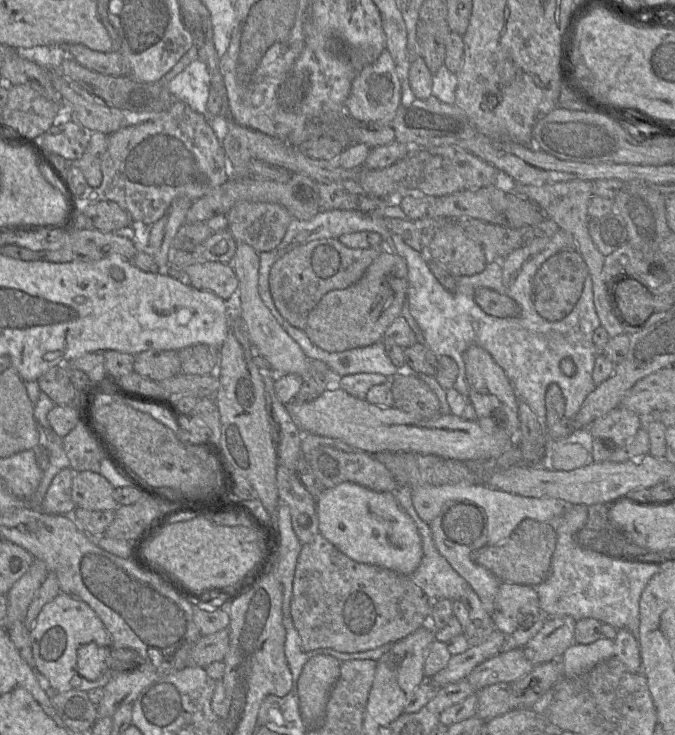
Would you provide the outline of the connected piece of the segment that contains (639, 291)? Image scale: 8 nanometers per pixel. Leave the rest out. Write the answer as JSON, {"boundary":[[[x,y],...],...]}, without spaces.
{"boundary":[[[635,279],[621,281],[615,298],[623,318],[632,326],[643,325],[653,312],[653,294]]]}

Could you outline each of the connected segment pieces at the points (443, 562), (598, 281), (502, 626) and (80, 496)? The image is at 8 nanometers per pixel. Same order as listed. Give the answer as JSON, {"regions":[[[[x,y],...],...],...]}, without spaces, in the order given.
{"regions":[[[[399,486],[395,491],[399,506],[414,521],[421,538],[423,556],[418,568],[410,575],[410,578],[432,601],[440,599],[459,600],[470,585],[451,567],[448,561],[437,550],[429,524],[419,517],[414,508],[411,492],[412,489],[408,486]]],[[[571,180],[540,185],[517,184],[513,185],[513,191],[536,204],[545,214],[550,225],[568,233],[576,243],[576,249],[585,261],[588,273],[593,284],[593,301],[596,313],[609,337],[623,334],[624,328],[612,311],[611,300],[607,284],[605,282],[603,266],[605,256],[597,249],[588,232],[588,204],[593,195],[593,181]]],[[[500,582],[495,597],[494,612],[491,615],[495,628],[505,635],[509,635],[523,626],[523,622],[532,619],[541,612],[539,598],[533,586]]],[[[75,472],[71,496],[77,508],[92,511],[116,510],[119,504],[113,498],[113,485],[100,473]]]]}

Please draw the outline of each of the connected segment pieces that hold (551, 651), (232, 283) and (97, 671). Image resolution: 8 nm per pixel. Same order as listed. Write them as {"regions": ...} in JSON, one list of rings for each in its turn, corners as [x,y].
{"regions":[[[[572,616],[547,617],[540,631],[523,647],[533,666],[559,660],[574,642],[576,620]]],[[[208,261],[188,265],[184,271],[196,289],[213,292],[225,301],[235,301],[238,278],[228,264]]],[[[94,642],[81,645],[76,670],[87,680],[97,680],[106,671],[130,671],[138,665],[138,655],[129,648],[113,649]]]]}

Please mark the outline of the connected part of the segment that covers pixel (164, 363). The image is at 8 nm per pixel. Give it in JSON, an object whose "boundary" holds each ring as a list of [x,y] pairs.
{"boundary":[[[146,350],[134,356],[134,372],[155,381],[181,373],[179,350]]]}

